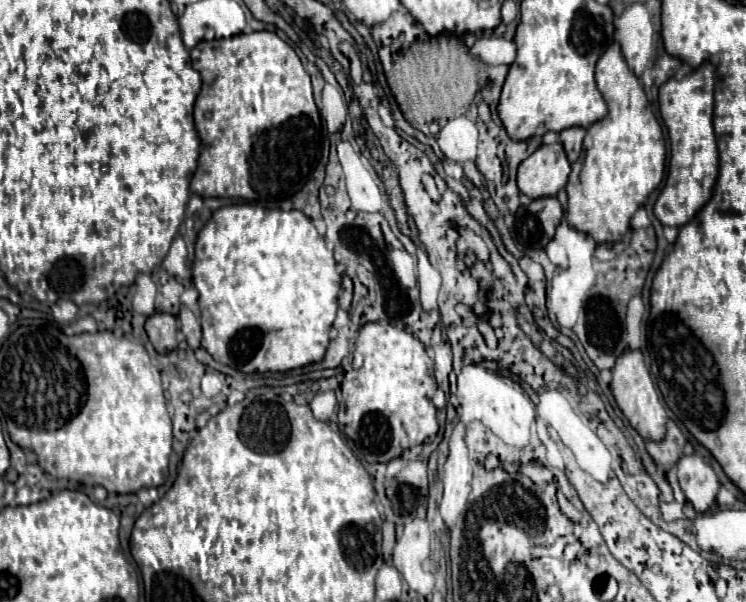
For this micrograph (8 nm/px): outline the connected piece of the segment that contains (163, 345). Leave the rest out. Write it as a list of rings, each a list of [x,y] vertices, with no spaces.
[[[155,312],[153,316],[147,318],[145,330],[147,330],[147,336],[149,336],[153,348],[159,354],[165,354],[165,352],[175,350],[175,346],[177,346],[177,340],[175,340],[177,318],[173,314]]]

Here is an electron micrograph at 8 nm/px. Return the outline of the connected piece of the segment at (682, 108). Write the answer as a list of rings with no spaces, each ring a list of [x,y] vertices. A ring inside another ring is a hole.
[[[701,64],[693,72],[685,74],[681,80],[671,78],[659,88],[661,118],[669,130],[671,142],[667,180],[653,206],[653,214],[663,226],[679,228],[687,224],[713,192],[719,164],[713,132],[713,86],[715,68],[711,64]]]

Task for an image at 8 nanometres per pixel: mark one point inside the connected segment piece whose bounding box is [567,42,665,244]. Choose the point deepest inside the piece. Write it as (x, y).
(623, 160)

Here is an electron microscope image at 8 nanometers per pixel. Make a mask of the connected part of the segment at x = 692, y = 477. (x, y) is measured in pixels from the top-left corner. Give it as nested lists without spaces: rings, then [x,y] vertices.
[[[683,454],[677,462],[677,476],[685,498],[693,504],[697,512],[707,512],[713,508],[719,478],[703,456]]]

